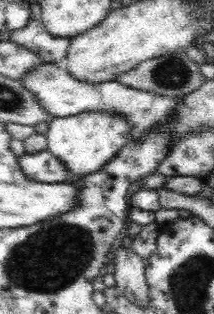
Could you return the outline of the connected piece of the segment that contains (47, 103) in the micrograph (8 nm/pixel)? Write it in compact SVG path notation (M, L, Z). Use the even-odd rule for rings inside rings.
M41 62L31 66L19 79L21 86L33 94L36 103L54 120L84 113L84 111L97 111L109 114L123 114L129 118L129 141L143 138L153 126L163 118L168 118L181 98L153 95L151 92L140 91L135 88L123 86L119 82L105 81L105 83L81 83L73 79L59 64Z

